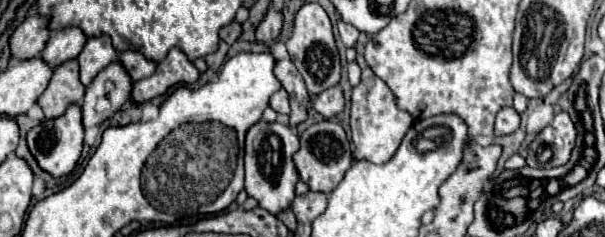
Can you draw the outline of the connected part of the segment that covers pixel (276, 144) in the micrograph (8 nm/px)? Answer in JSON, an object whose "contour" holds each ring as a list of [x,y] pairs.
{"contour":[[[258,121],[246,133],[244,145],[244,169],[246,169],[246,193],[258,201],[260,207],[272,215],[290,207],[294,199],[294,185],[298,173],[292,163],[292,155],[298,151],[298,135],[282,121],[266,123]]]}

